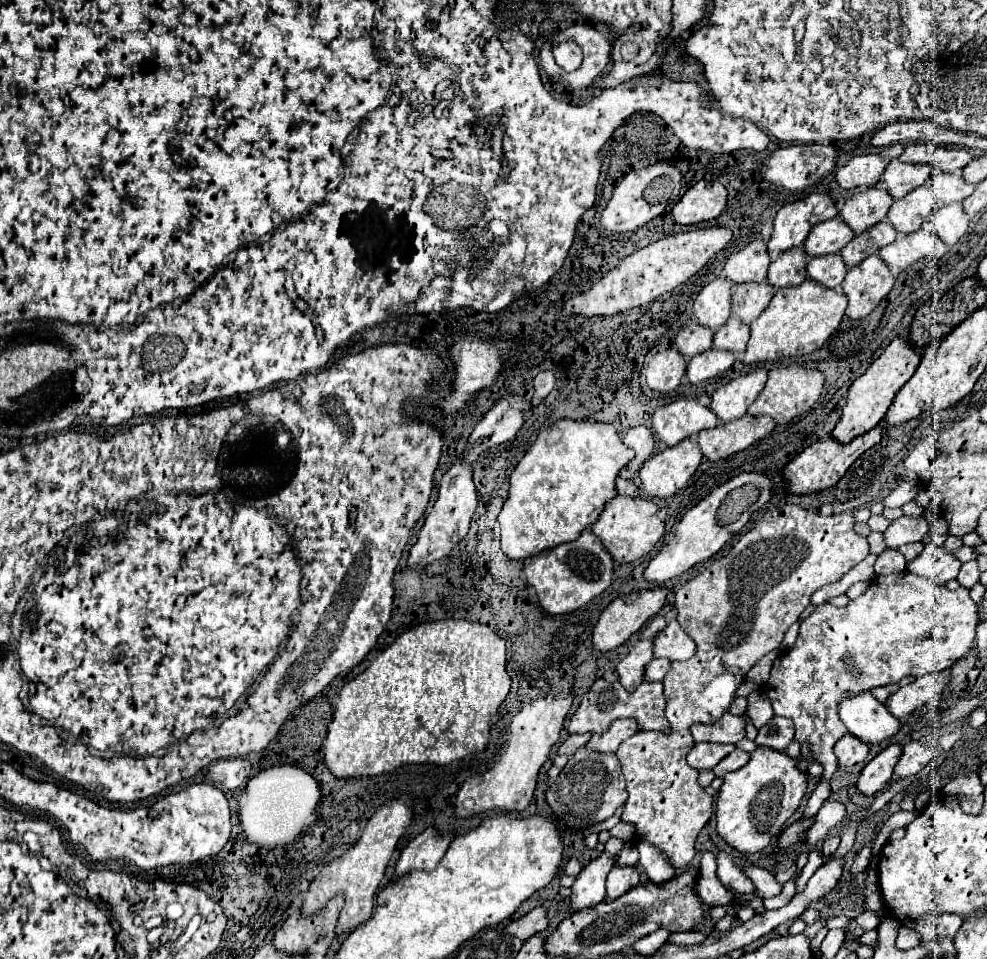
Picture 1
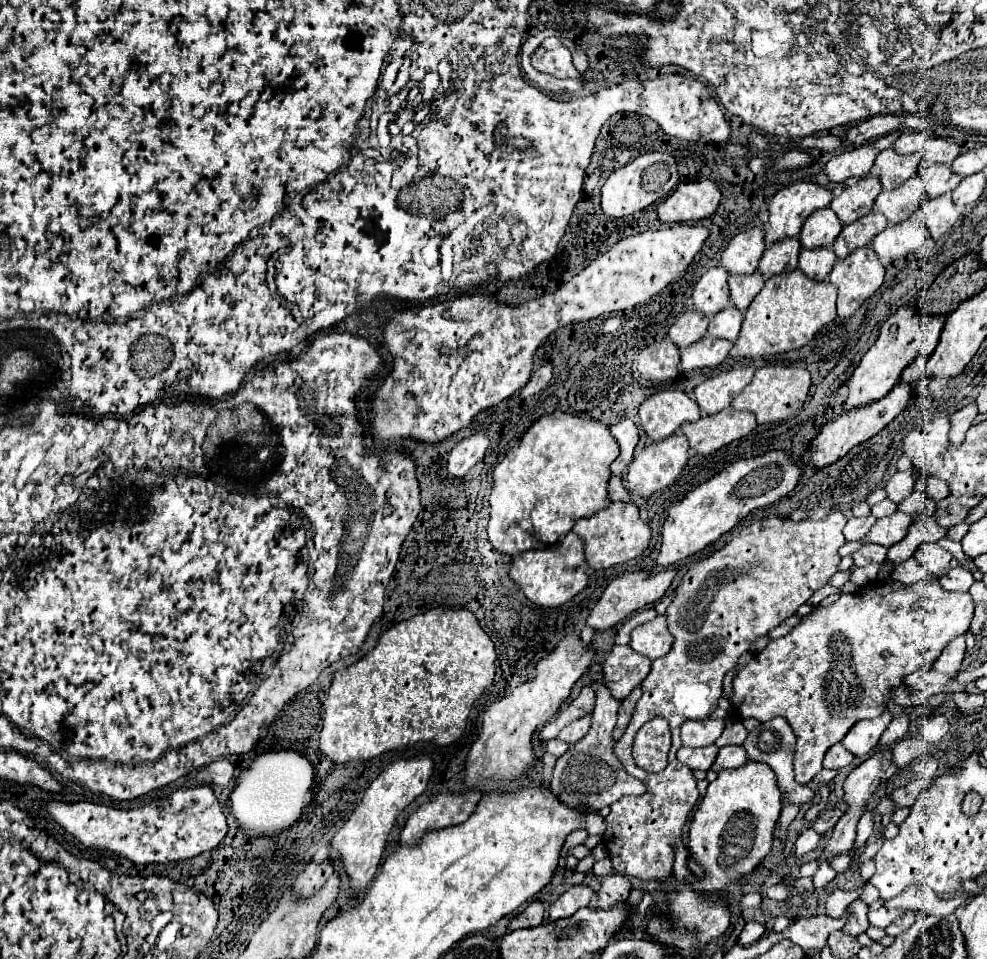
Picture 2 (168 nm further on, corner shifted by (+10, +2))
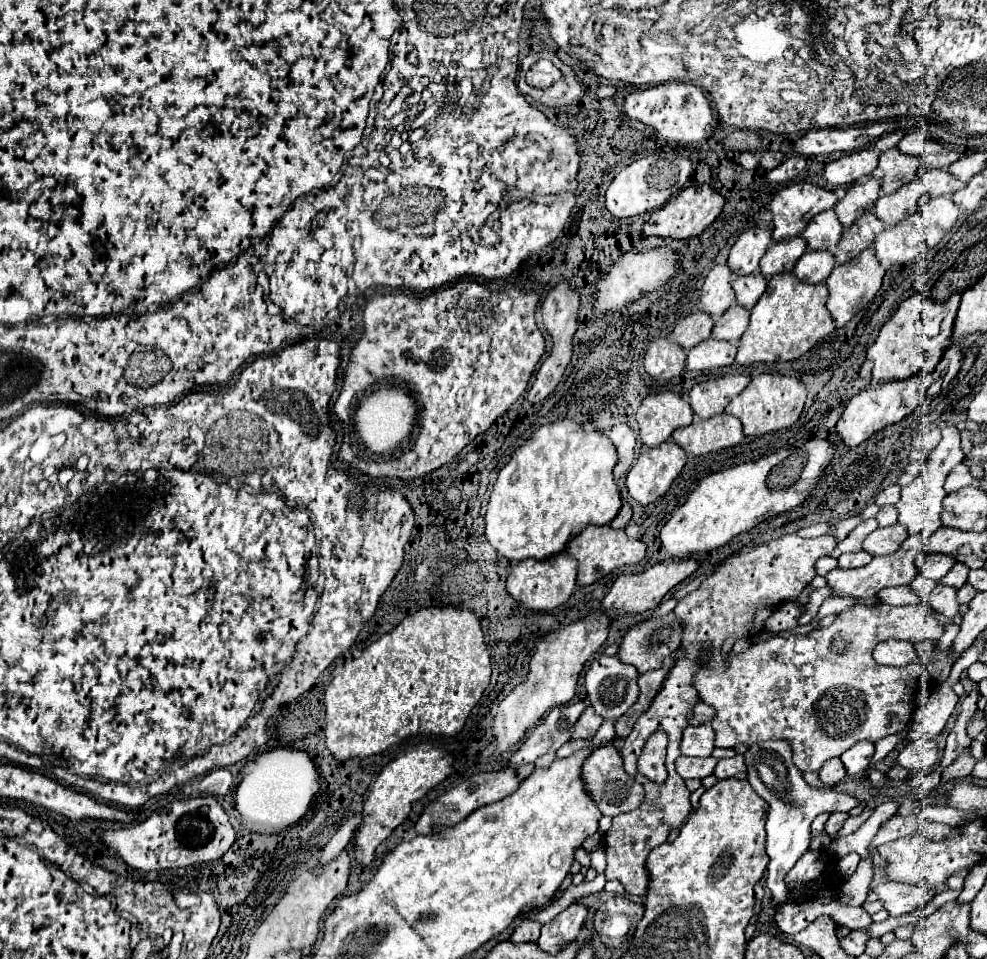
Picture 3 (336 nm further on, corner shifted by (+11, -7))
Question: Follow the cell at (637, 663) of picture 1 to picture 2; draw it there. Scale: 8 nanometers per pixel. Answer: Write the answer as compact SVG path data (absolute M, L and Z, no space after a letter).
M598 683L596 689L596 707L592 713L592 729L590 733L572 745L558 761L550 779L550 789L570 807L576 807L580 803L600 811L606 805L616 803L618 799L626 795L644 795L646 787L642 781L630 777L618 757L614 755L614 739L612 739L612 729L616 725L616 713L618 713L620 701L614 701L606 689L602 689L602 683Z

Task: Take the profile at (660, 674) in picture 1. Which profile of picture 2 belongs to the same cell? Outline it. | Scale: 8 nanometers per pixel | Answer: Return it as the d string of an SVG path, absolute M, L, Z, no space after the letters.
M614 645L602 663L602 683L614 699L622 701L650 673L650 663L648 657L634 653L628 645Z

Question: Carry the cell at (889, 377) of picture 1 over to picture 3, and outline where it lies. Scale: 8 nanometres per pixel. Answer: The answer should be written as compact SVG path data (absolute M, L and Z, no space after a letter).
M913 294L911 298L907 298L899 306L899 310L891 316L891 320L881 328L875 344L869 346L869 350L867 350L867 360L873 362L871 384L905 380L921 370L931 372L939 364L939 360L945 352L945 346L951 338L955 314L959 308L959 298L961 296L955 294L943 304L929 302L921 294Z

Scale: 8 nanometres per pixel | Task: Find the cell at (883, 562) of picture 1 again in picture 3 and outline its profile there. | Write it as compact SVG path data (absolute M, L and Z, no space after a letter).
M865 550L855 552L855 554L841 554L839 556L839 566L841 568L861 568L865 564L869 564L873 560L873 556Z

